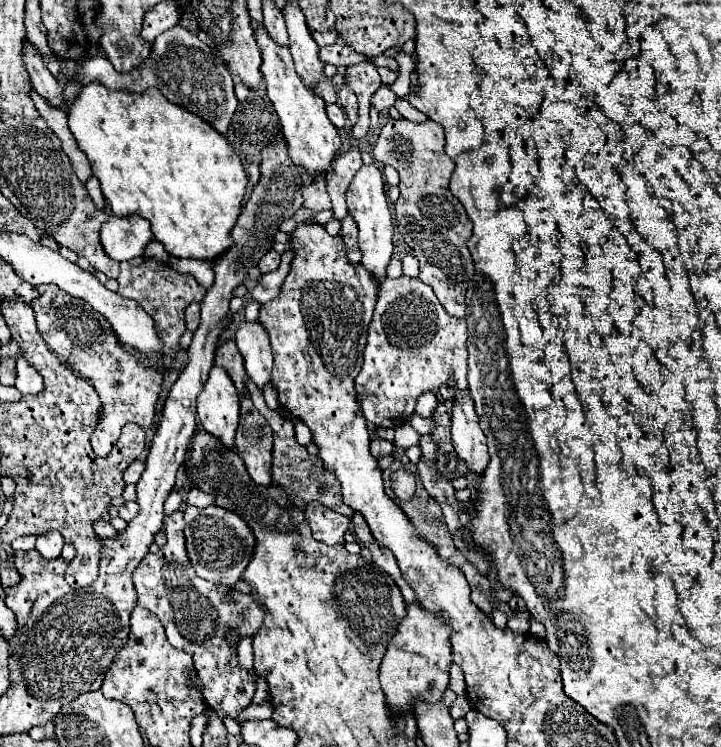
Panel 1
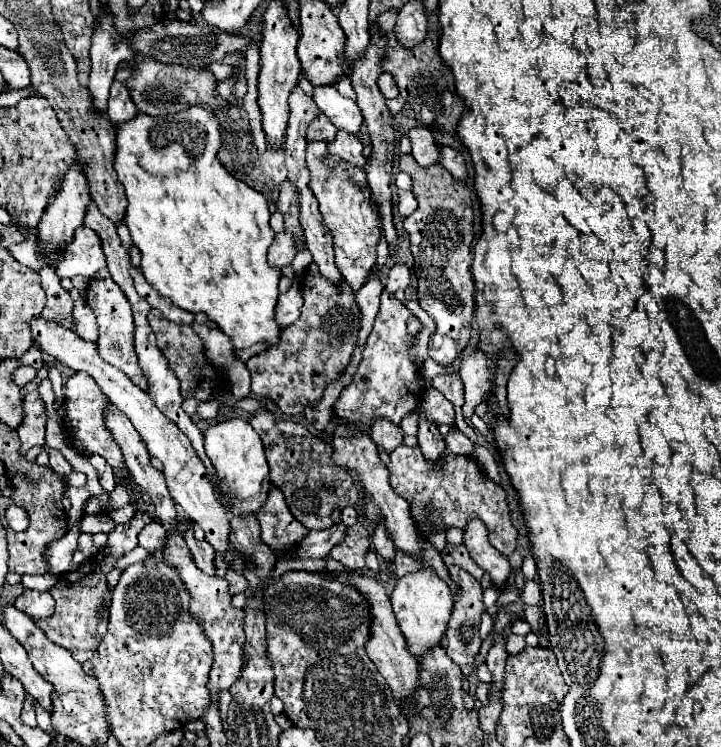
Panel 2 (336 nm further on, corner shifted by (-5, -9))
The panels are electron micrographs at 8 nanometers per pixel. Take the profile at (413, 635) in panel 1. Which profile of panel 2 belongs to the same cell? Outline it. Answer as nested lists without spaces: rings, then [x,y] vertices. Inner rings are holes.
[[[422,566],[420,570],[402,576],[392,590],[390,602],[396,614],[398,626],[408,642],[410,654],[418,656],[426,652],[428,648],[434,648],[440,644],[448,626],[448,620],[450,620],[454,594],[450,592],[448,584],[442,578],[438,578],[438,574],[434,574],[434,570],[430,570],[428,566]]]

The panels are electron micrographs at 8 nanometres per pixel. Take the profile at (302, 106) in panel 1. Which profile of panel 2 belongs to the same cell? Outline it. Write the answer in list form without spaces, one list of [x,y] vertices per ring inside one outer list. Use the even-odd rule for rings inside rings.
[[[308,142],[306,166],[310,170],[308,186],[320,204],[324,224],[334,236],[336,266],[350,288],[358,292],[366,284],[366,278],[372,274],[376,264],[376,246],[382,236],[382,228],[366,184],[366,172],[358,170],[356,166],[346,166],[346,162],[340,162],[334,156],[328,156],[326,142]]]

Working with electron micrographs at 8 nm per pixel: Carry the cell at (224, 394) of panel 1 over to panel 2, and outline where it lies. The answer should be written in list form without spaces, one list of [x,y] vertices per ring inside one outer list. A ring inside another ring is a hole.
[[[232,418],[228,422],[214,424],[204,434],[206,454],[216,470],[210,478],[214,494],[222,506],[230,506],[234,516],[256,514],[260,506],[266,502],[270,492],[268,478],[268,462],[264,456],[264,446],[260,436],[252,430],[252,426],[242,418]]]

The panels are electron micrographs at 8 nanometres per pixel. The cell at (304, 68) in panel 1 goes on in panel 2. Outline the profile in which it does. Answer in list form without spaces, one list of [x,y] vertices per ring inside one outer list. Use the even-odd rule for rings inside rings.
[[[316,86],[314,102],[336,128],[358,134],[362,126],[362,114],[354,100],[346,100],[344,96],[340,96],[334,86]]]

